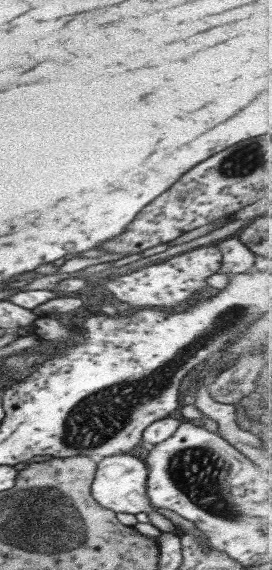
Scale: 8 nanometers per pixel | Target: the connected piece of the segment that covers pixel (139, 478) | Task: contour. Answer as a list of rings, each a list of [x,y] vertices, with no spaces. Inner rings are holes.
[[[118,454],[101,459],[96,459],[95,474],[91,483],[91,496],[93,500],[104,509],[114,513],[147,513],[149,522],[161,532],[175,534],[177,528],[161,514],[149,502],[145,494],[145,481],[147,478],[147,467],[139,459],[132,455]]]

